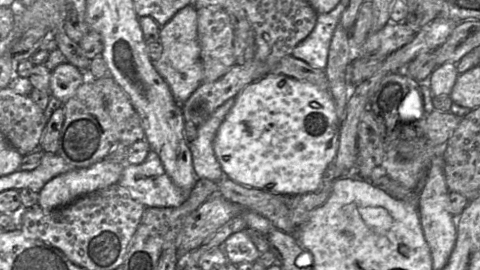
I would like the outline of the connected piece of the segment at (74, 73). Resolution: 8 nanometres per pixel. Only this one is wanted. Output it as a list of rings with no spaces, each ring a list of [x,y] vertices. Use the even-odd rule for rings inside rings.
[[[70,63],[59,64],[51,71],[49,93],[62,103],[72,98],[85,81],[86,74]]]

